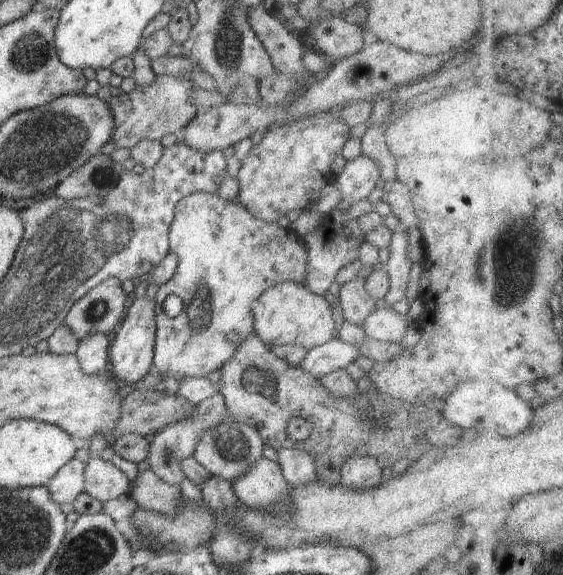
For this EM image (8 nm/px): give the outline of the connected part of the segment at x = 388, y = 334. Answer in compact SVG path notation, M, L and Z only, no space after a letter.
M386 307L371 311L360 327L368 338L398 344L406 335L409 325L406 325L401 314L392 307Z

